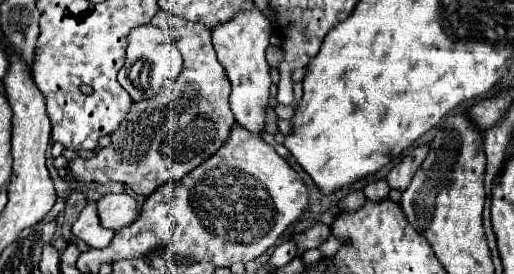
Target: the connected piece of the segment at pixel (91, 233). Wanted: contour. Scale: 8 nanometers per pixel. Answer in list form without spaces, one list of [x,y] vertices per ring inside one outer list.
[[[89,203],[79,219],[73,223],[73,235],[79,237],[81,241],[85,241],[89,247],[105,247],[111,243],[115,231],[113,229],[105,229],[101,227],[101,221],[99,221],[99,215],[97,215],[97,203]]]

